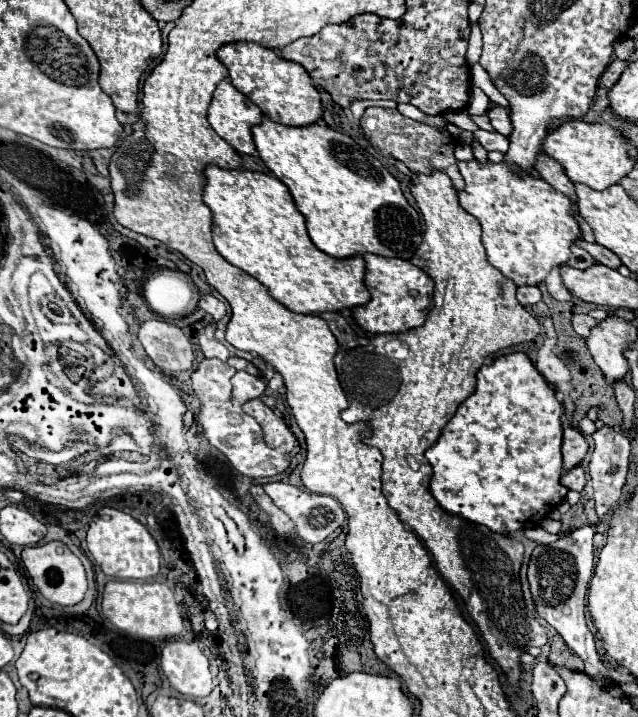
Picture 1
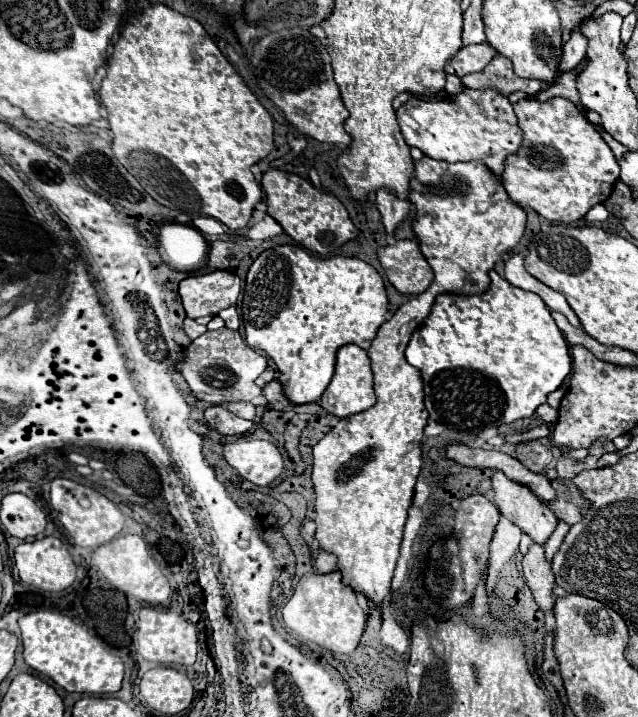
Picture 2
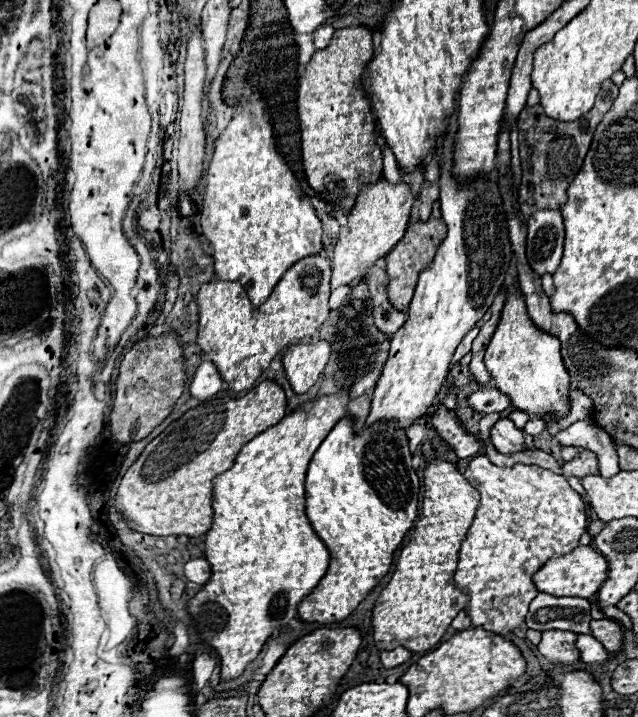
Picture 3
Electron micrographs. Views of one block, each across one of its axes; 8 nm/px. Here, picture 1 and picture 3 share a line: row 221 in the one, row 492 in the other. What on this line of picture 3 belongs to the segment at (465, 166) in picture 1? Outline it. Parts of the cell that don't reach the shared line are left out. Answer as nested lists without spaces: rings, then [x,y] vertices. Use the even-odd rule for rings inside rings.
[[[478,456],[472,458],[468,470],[464,470],[462,476],[468,480],[468,484],[478,490],[480,504],[466,532],[466,540],[460,546],[458,566],[454,572],[454,586],[466,592],[470,598],[464,612],[468,612],[472,626],[482,626],[500,636],[508,636],[524,622],[528,606],[538,594],[538,588],[532,582],[538,568],[542,568],[546,560],[570,554],[578,546],[578,540],[586,532],[588,522],[586,502],[568,486],[566,478],[540,466],[496,466],[486,456]]]

